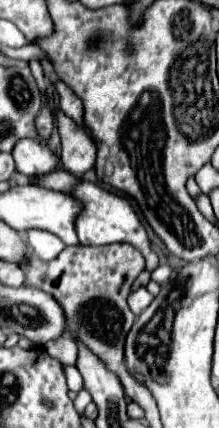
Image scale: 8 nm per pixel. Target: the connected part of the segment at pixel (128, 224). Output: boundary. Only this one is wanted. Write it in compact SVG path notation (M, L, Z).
M93 182L77 184L77 188L71 190L71 196L77 196L77 200L81 200L81 204L85 204L85 212L81 212L81 216L77 220L79 242L83 246L101 246L101 244L113 244L113 242L127 242L127 244L135 246L143 254L149 272L153 272L159 266L157 254L149 248L147 232L141 226L133 206L129 204L127 198L117 196L113 192L107 192L105 188L101 188L99 184L93 184Z

